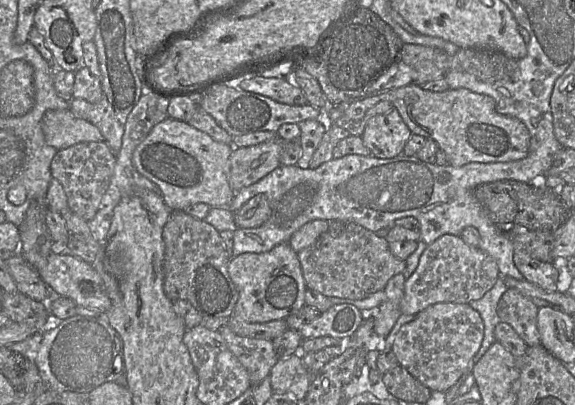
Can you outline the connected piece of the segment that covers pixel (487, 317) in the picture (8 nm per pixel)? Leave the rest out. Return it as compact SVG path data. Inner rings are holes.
M499 275L494 286L485 293L485 295L475 301L469 302L469 305L479 312L483 324L484 324L484 337L482 340L482 344L477 354L473 357L473 359L469 362L467 372L451 387L453 389L459 389L464 378L472 373L474 365L482 358L482 356L486 353L486 351L490 348L490 346L496 342L494 336L494 329L496 325L501 322L498 314L497 314L497 305L501 296L508 288L503 282L501 275Z

